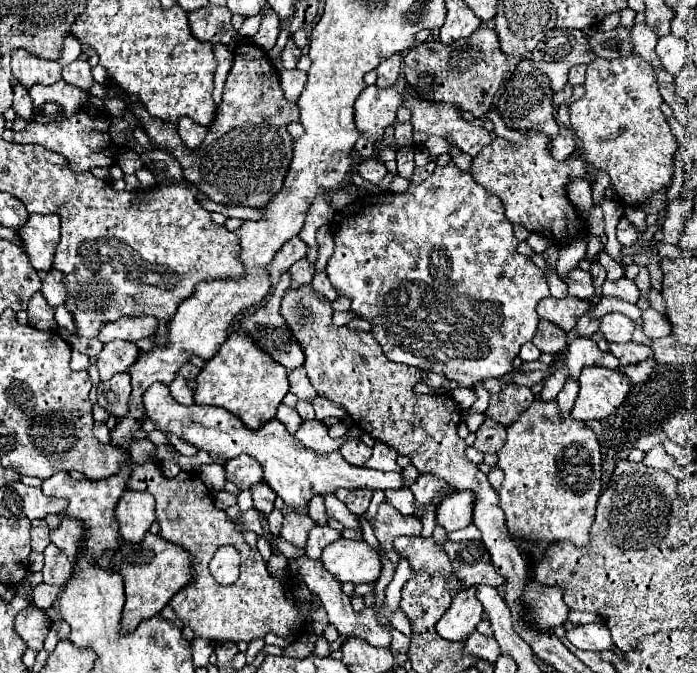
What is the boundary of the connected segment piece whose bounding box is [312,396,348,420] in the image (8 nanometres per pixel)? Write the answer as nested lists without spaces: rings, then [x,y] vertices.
[[[316,396],[312,400],[312,406],[314,406],[314,412],[316,412],[318,420],[324,420],[328,416],[336,416],[336,418],[346,418],[348,416],[338,404],[330,404],[324,396]]]

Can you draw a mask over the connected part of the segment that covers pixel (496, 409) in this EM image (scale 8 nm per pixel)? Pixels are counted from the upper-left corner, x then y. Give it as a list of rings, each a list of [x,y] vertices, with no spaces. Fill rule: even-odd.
[[[504,384],[498,394],[490,396],[490,406],[486,414],[490,414],[502,426],[508,426],[530,406],[532,400],[534,400],[534,394],[530,392],[528,386]]]

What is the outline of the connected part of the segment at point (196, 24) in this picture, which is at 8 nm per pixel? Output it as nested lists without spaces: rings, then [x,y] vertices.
[[[204,6],[202,10],[190,12],[190,30],[200,42],[212,44],[230,44],[230,40],[238,34],[230,24],[230,10],[226,6]]]

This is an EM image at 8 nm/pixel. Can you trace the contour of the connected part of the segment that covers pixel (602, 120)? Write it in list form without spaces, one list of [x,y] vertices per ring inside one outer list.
[[[638,54],[630,58],[604,60],[596,58],[588,64],[584,80],[584,96],[568,106],[570,126],[582,144],[582,154],[592,170],[606,170],[616,188],[616,196],[626,206],[640,206],[654,192],[666,188],[674,174],[674,152],[678,150],[671,128],[660,110],[662,96],[652,66]]]

